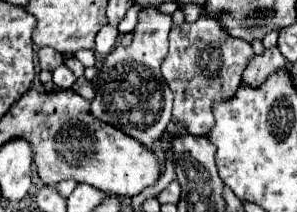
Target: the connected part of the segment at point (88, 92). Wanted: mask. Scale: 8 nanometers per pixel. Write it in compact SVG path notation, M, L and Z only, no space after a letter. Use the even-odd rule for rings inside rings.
M80 77L80 79L76 79L76 83L74 83L74 87L72 87L78 95L82 95L84 99L88 99L88 101L92 101L94 99L94 95L96 95L96 91L94 91L94 87L92 87L92 83L86 79L86 77Z

